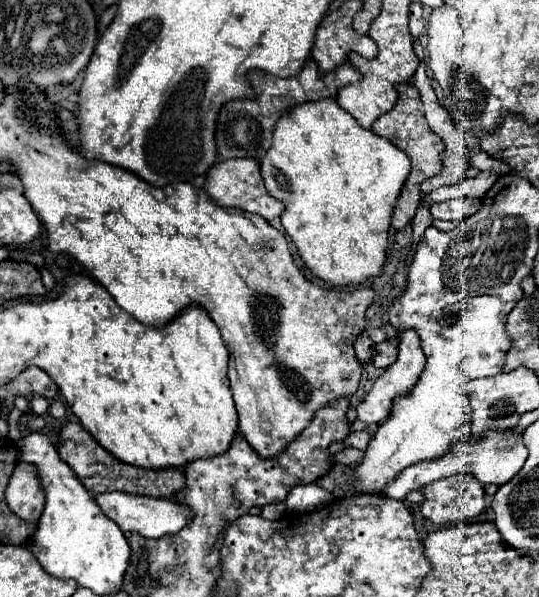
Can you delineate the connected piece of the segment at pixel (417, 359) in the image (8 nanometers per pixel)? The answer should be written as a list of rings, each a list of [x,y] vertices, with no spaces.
[[[415,329],[399,331],[399,355],[397,355],[397,361],[385,369],[385,373],[375,381],[373,389],[367,393],[365,401],[357,405],[357,419],[367,423],[367,425],[385,421],[389,417],[389,411],[391,411],[391,401],[397,395],[403,395],[403,393],[411,391],[411,387],[417,383],[423,367],[425,367],[425,353],[421,349],[421,339],[419,339],[417,331]]]

